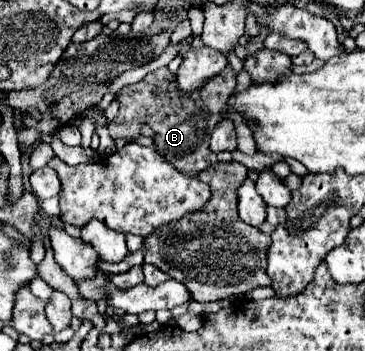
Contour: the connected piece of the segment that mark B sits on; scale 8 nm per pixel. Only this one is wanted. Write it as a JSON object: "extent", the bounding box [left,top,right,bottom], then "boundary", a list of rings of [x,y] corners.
{"extent":[108,65,236,177],"boundary":[[[228,65],[218,75],[208,79],[198,91],[182,93],[176,89],[176,73],[172,73],[168,67],[156,69],[148,73],[142,81],[134,85],[126,85],[116,93],[116,101],[120,103],[118,117],[110,123],[108,133],[114,141],[134,141],[142,137],[140,127],[146,123],[154,131],[154,149],[168,161],[172,167],[186,175],[196,177],[210,165],[218,163],[218,157],[210,153],[210,133],[224,117],[224,103],[228,101],[228,95],[236,89],[236,73]]]}

